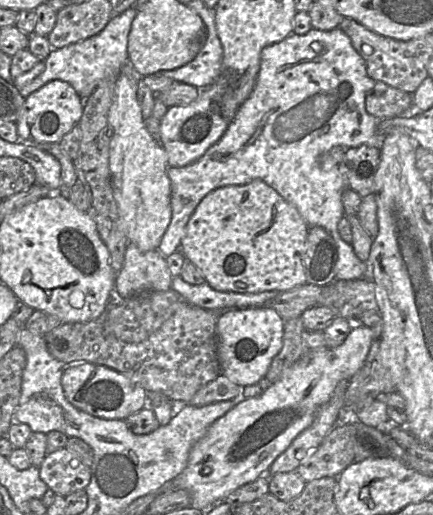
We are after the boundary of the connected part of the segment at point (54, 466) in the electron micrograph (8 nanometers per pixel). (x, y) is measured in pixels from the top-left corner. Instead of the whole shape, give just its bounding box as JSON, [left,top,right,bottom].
[39,447,91,497]

